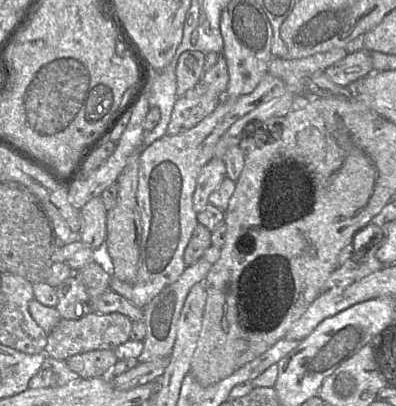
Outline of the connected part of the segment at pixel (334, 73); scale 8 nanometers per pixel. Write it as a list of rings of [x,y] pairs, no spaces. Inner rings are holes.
[[[364,48],[349,53],[344,59],[326,68],[324,72],[331,81],[347,86],[374,72],[370,52]]]

